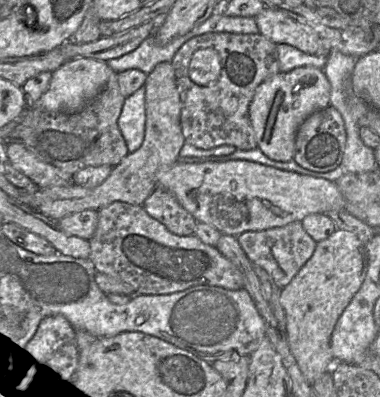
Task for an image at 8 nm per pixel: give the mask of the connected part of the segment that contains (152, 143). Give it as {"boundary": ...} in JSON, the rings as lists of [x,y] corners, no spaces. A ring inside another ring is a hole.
{"boundary":[[[172,63],[157,64],[147,75],[144,87],[146,121],[142,145],[112,167],[110,175],[97,187],[86,188],[70,184],[41,188],[29,197],[28,209],[52,221],[58,221],[84,210],[100,210],[117,201],[143,205],[157,187],[157,173],[178,162],[180,150],[185,143],[180,123],[180,97]]]}

